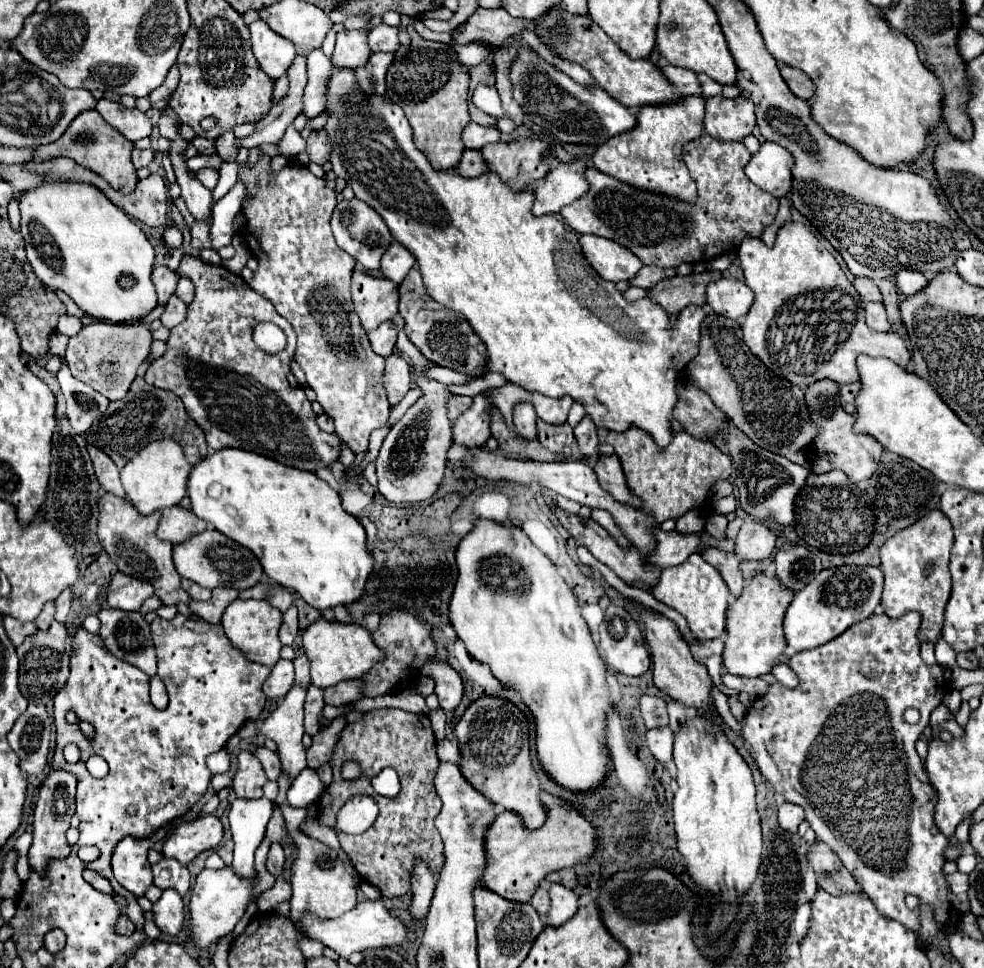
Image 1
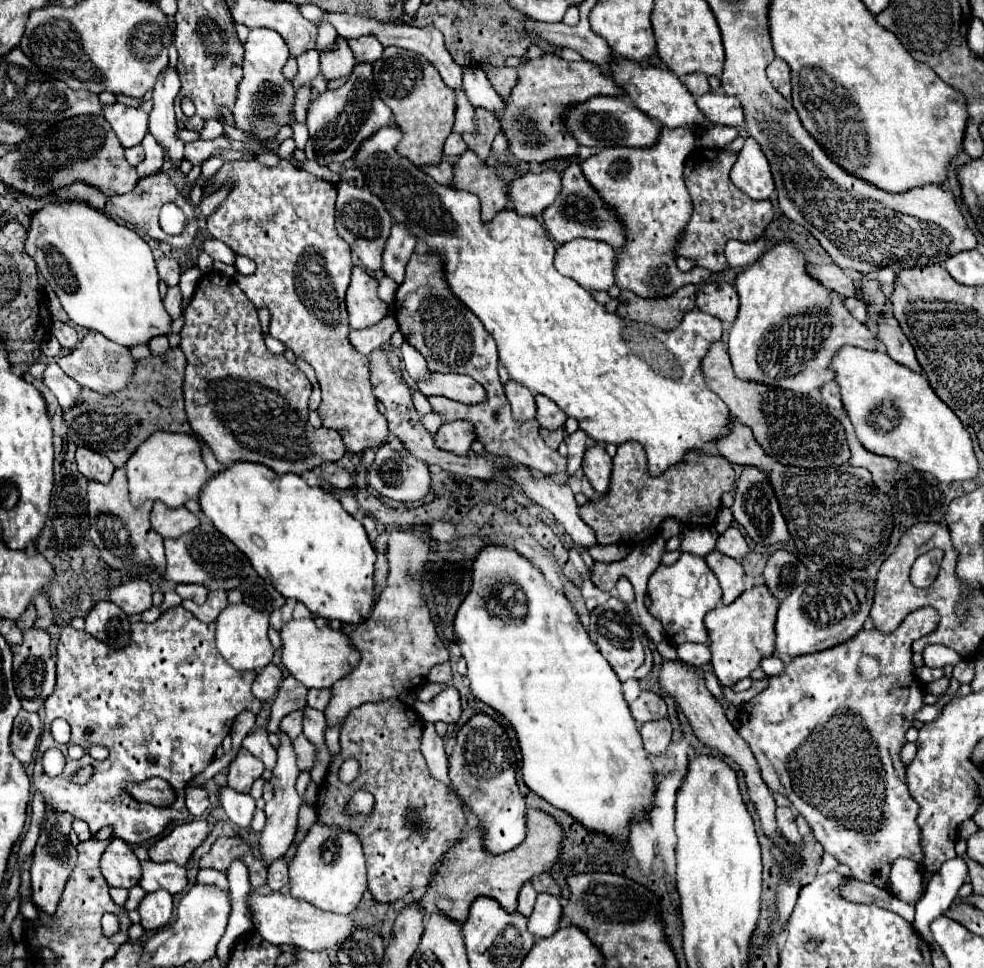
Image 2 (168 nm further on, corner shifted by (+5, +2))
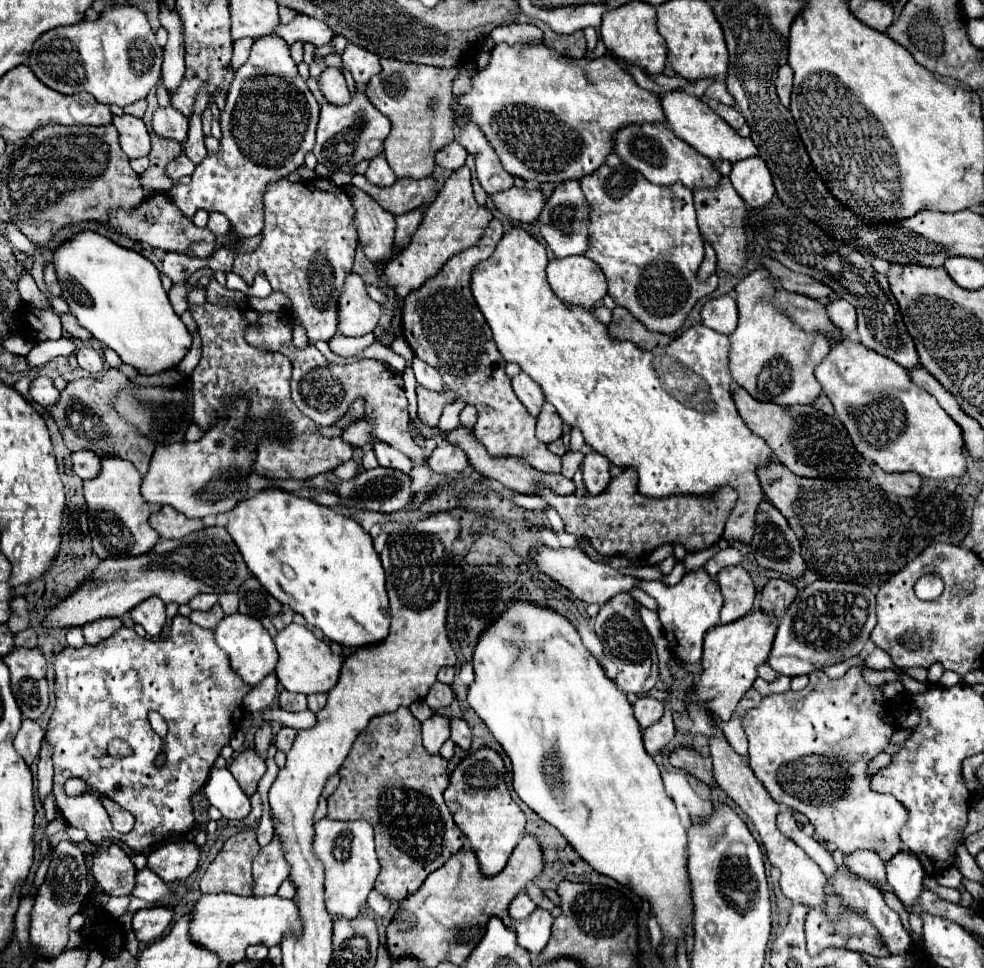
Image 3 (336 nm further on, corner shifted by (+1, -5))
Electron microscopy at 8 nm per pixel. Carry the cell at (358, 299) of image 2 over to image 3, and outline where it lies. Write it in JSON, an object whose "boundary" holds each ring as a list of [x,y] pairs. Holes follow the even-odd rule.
{"boundary":[[[351,272],[345,280],[345,290],[339,298],[339,334],[363,336],[375,332],[381,306],[369,298],[365,280]]]}

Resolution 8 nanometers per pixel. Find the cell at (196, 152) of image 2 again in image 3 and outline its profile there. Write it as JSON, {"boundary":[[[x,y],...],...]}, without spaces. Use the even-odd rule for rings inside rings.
{"boundary":[[[181,154],[177,160],[173,160],[169,166],[167,166],[167,174],[173,178],[173,180],[179,180],[181,176],[191,176],[195,170],[195,164],[185,156]]]}

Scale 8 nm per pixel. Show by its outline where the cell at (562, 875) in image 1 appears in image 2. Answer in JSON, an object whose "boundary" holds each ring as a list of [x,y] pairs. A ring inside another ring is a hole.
{"boundary":[[[543,873],[543,875],[539,875],[539,877],[533,877],[533,879],[531,879],[531,883],[533,883],[533,887],[535,887],[535,891],[537,891],[537,893],[561,895],[559,885],[551,879],[551,875],[549,875],[549,873]]]}

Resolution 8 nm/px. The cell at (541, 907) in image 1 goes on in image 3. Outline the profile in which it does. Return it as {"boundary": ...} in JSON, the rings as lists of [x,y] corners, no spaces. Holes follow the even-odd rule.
{"boundary":[[[521,892],[521,894],[511,902],[509,914],[511,914],[513,920],[523,920],[523,918],[527,918],[535,908],[537,908],[535,902],[533,902],[525,892]]]}

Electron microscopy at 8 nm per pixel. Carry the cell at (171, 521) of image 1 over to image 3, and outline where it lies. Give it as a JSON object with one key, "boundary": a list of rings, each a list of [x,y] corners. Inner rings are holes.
{"boundary":[[[163,506],[157,514],[151,516],[151,526],[157,530],[157,534],[165,540],[177,540],[183,538],[195,530],[203,528],[203,520],[199,518],[187,518],[173,510],[171,506]]]}

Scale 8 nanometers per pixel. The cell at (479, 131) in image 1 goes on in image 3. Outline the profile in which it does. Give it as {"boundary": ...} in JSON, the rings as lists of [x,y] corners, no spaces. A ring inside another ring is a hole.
{"boundary":[[[451,142],[451,144],[447,144],[445,148],[441,148],[437,152],[435,162],[445,170],[455,172],[465,164],[465,158],[467,158],[467,150],[459,142]]]}

